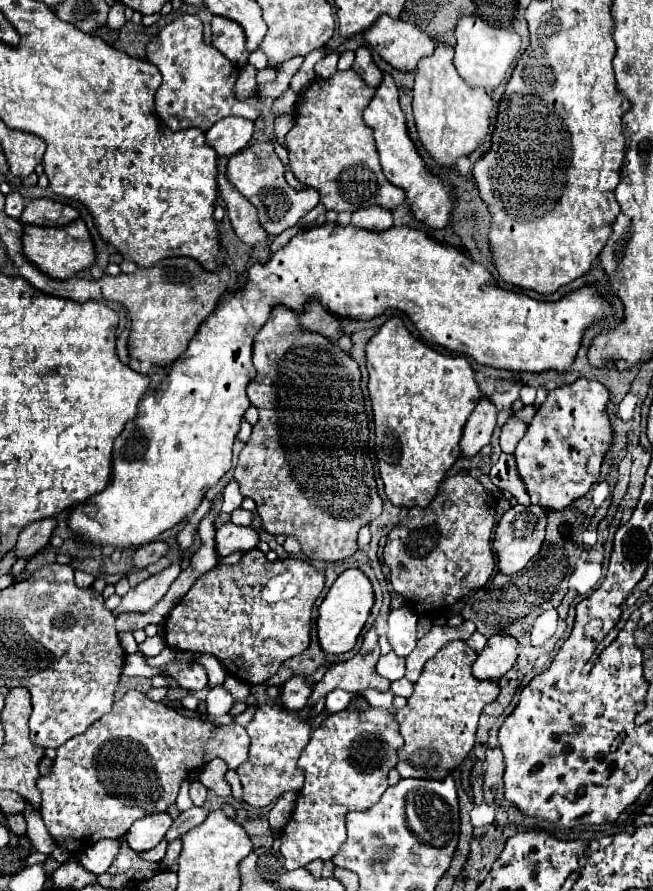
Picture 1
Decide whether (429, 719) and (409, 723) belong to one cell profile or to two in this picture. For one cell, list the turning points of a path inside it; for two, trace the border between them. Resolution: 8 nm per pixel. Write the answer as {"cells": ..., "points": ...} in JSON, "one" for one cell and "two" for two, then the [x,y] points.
{"cells":"one","points":[[418,719],[409,721]]}

